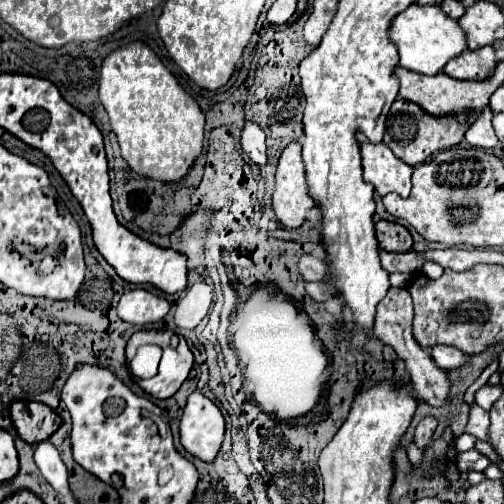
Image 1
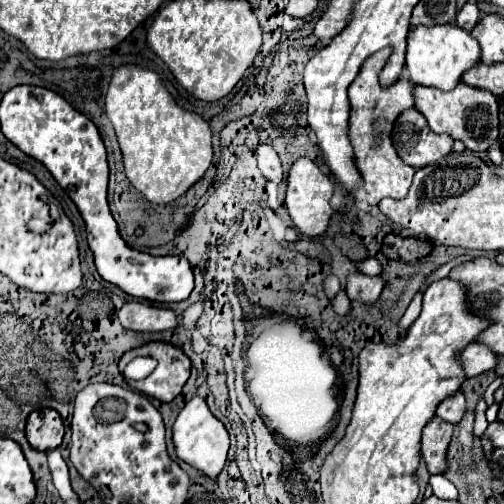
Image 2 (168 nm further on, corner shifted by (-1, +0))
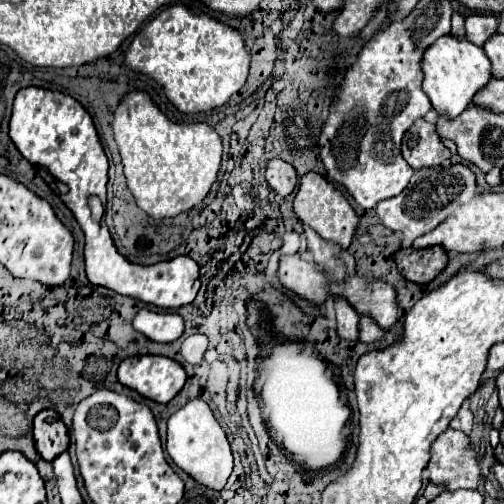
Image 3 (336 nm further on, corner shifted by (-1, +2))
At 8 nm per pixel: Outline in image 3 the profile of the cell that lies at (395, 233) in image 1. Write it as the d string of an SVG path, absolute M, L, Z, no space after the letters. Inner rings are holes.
M406 246L406 248L400 248L392 258L394 258L400 274L406 280L412 280L418 284L430 282L440 270L444 270L444 266L448 262L446 250L442 246L430 246L430 248L422 248L422 250Z

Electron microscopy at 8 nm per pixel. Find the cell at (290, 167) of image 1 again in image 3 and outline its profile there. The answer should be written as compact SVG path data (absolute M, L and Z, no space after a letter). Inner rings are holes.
M308 172L300 178L300 184L294 196L294 214L302 224L316 230L324 240L336 242L344 250L348 250L352 242L352 234L358 226L358 216L348 204L348 200L342 196L342 192L336 192L336 188L318 172Z

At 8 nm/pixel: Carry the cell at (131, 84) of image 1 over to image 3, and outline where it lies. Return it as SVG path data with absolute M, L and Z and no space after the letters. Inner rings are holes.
M144 90L124 94L114 110L114 138L122 156L124 176L136 204L152 218L170 218L202 202L216 180L222 140L208 124L174 124Z

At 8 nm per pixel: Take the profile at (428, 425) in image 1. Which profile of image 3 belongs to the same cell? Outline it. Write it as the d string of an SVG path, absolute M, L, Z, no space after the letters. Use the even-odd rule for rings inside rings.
M454 428L444 430L430 448L428 462L430 482L446 484L448 490L474 490L480 478L480 468L470 438Z

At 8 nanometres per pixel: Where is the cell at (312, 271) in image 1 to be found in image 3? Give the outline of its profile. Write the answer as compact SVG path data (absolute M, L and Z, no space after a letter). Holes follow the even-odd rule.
M342 296L334 298L334 310L338 320L338 334L346 340L358 340L358 314L356 310L342 300Z

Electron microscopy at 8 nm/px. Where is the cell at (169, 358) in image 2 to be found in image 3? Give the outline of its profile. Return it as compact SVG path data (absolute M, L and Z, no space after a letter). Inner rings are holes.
M130 356L118 366L118 380L144 398L168 404L184 386L184 368L168 356Z

